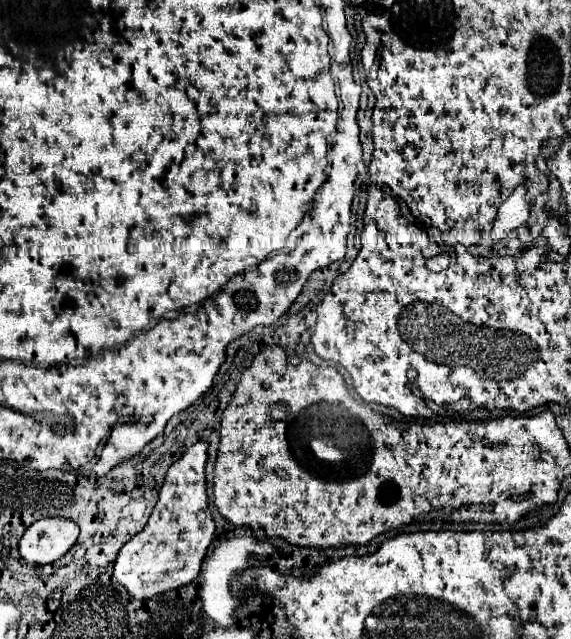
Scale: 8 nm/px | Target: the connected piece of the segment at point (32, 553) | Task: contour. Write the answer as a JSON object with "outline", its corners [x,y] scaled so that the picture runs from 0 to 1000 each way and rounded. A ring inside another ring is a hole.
{"outline":[[[119,811],[63,814],[35,845],[35,867],[53,883],[88,883],[109,873],[133,848],[140,826]]]}

